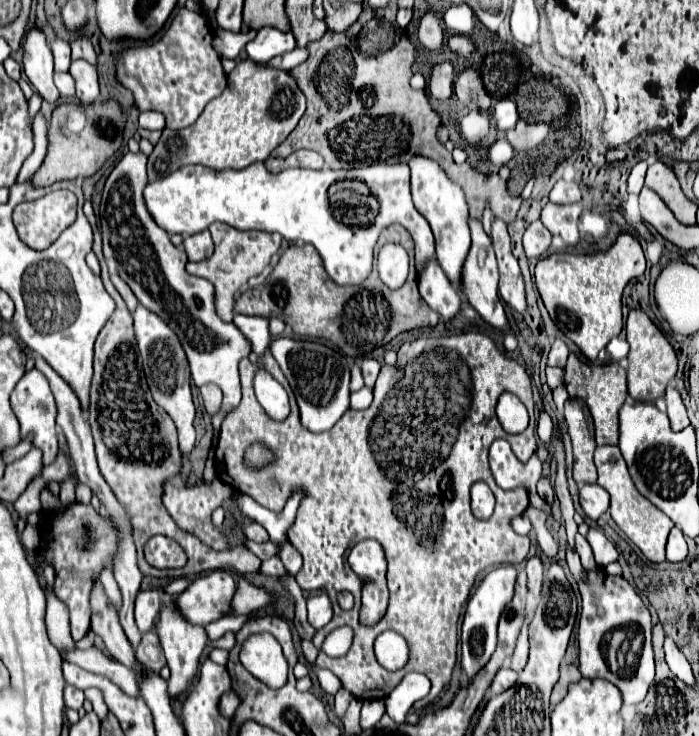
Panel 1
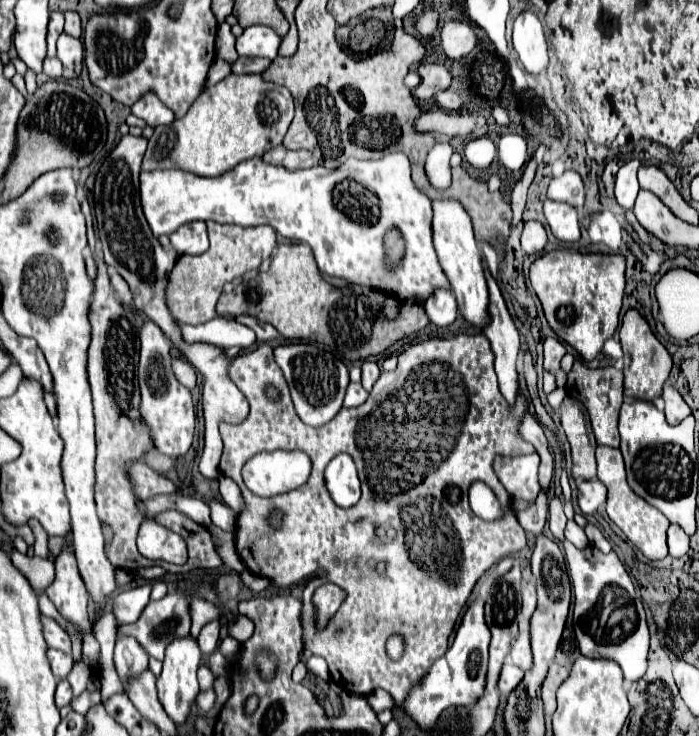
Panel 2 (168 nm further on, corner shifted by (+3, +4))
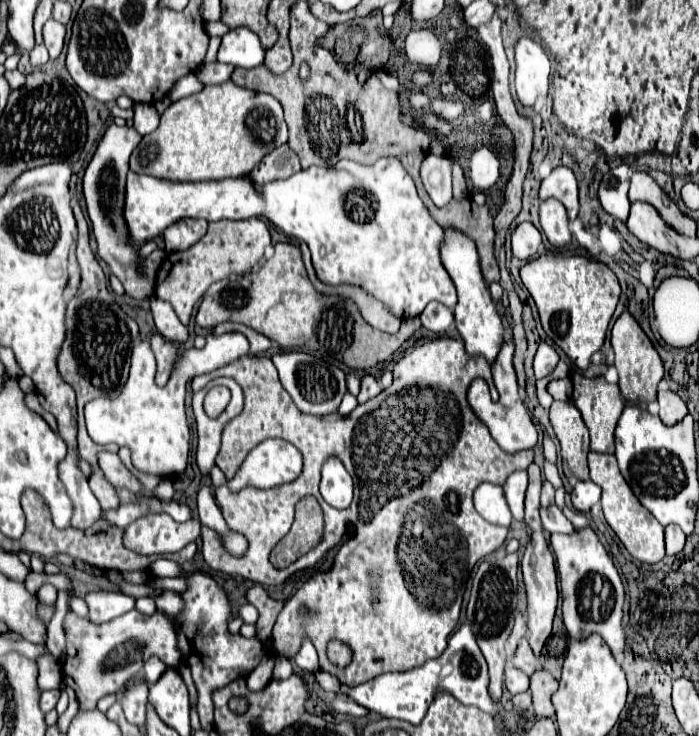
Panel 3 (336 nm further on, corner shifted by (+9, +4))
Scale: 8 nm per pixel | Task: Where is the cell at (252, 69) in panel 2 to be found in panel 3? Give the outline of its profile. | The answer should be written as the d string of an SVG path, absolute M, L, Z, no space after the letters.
M213 62L213 64L199 66L199 70L195 70L195 76L197 76L197 80L201 84L209 86L209 84L223 84L223 82L227 82L231 78L231 72L233 72L233 66Z

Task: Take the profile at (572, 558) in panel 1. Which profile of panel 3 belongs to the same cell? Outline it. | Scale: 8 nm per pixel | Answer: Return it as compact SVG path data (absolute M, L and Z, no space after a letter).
M549 480L543 482L543 490L541 490L541 506L551 506L555 502L555 488L551 486Z

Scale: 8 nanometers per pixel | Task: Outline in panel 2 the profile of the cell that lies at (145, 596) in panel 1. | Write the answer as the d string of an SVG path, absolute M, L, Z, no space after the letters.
M143 584L143 586L131 588L131 590L119 592L115 596L115 606L113 606L117 620L121 624L137 622L137 618L149 604L149 598L151 598L151 584Z

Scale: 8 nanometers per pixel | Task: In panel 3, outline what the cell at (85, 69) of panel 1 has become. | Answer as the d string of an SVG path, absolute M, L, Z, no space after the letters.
M47 20L43 26L43 38L45 38L45 46L51 54L51 60L55 60L61 50L63 50L63 42L65 42L65 26L57 20Z

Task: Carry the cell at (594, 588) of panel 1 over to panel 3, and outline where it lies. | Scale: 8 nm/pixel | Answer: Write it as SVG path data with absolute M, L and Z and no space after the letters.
M579 528L573 534L551 534L551 550L555 556L555 566L559 574L559 592L563 600L563 622L571 638L581 640L597 632L609 644L617 660L623 658L625 650L625 632L621 626L623 618L623 600L625 590L619 578L619 572L599 542L597 534L591 528Z

